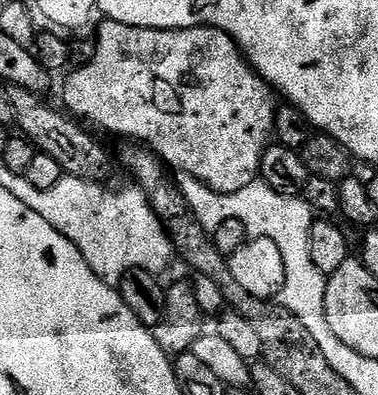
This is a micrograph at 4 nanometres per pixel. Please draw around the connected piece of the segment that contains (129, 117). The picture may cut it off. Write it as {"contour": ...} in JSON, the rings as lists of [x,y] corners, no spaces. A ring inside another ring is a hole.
{"contour":[[[103,21],[91,60],[63,83],[62,106],[76,120],[86,121],[92,128],[100,127],[111,135],[124,135],[124,140],[142,143],[168,168],[183,171],[179,173],[228,195],[260,178],[261,157],[275,130],[275,99],[271,84],[255,72],[231,37],[215,27],[158,31]]]}

